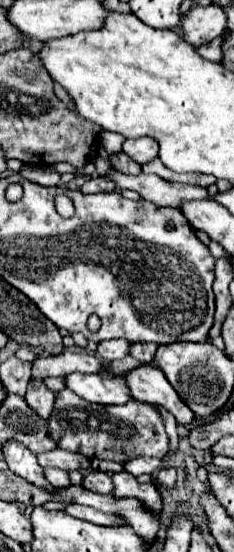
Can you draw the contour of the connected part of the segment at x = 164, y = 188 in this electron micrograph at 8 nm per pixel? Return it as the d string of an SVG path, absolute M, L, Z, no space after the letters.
M110 169L106 179L114 181L118 189L132 189L142 199L160 205L160 207L178 207L186 199L206 199L208 191L198 185L180 185L160 179L158 175L122 175L120 171Z

